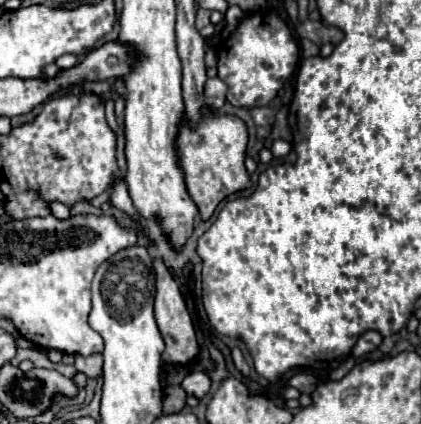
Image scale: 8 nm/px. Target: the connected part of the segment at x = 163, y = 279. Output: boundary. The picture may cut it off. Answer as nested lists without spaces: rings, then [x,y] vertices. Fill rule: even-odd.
[[[154,261],[154,271],[156,271],[156,297],[154,297],[154,313],[156,313],[156,323],[158,323],[158,329],[164,337],[164,343],[166,343],[166,349],[162,353],[162,363],[164,365],[186,365],[190,363],[200,347],[198,347],[198,339],[196,339],[196,331],[194,331],[194,325],[192,325],[192,319],[190,319],[190,313],[184,305],[184,299],[182,299],[182,293],[178,289],[178,283],[172,279],[168,267],[162,263],[162,261]]]

